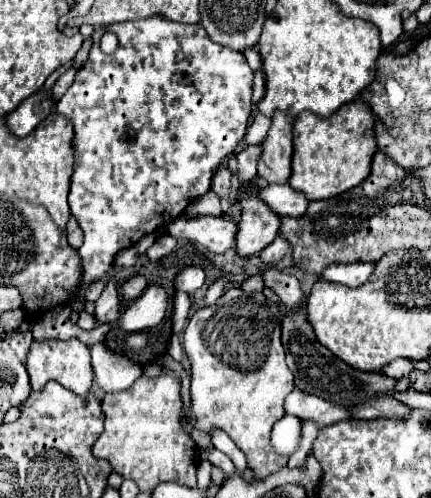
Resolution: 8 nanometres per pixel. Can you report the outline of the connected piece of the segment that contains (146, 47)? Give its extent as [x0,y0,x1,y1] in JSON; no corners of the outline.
[55,16,253,284]

